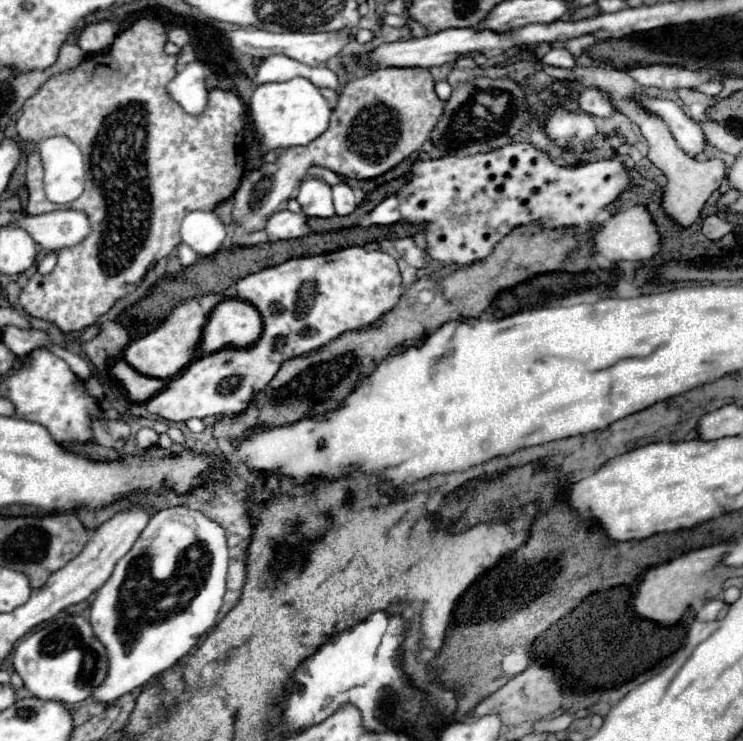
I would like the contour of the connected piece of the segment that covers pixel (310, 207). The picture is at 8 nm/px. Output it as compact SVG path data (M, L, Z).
M321 179L303 181L297 201L303 207L303 213L307 217L333 217L335 215L331 187Z

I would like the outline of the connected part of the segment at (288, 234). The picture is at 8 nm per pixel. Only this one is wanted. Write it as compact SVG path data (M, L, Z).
M279 211L265 223L265 231L269 235L269 241L281 241L281 239L293 239L303 237L309 233L307 229L307 217L303 213L291 213L291 211Z

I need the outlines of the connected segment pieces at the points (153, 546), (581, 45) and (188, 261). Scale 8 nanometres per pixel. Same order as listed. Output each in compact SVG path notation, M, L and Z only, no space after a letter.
M167 507L149 521L131 551L115 565L113 575L99 589L97 599L91 605L93 631L107 647L109 657L107 679L93 693L99 703L111 705L121 695L145 685L145 681L185 657L199 639L217 625L217 613L225 595L227 561L229 551L225 529L203 511L191 507Z
M583 35L583 37L577 37L577 39L571 39L571 41L567 41L567 45L565 45L565 49L571 53L571 55L581 55L589 45L593 45L597 39L593 37L593 35Z
M183 243L177 247L177 257L181 259L181 265L183 265L183 267L191 267L191 265L195 265L197 259L199 259L197 253L193 253L193 249L189 249L189 247L183 245Z

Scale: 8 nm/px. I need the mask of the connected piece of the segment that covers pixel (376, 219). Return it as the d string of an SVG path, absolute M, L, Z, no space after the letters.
M391 193L387 195L371 213L369 213L371 223L375 225L393 225L397 221L401 221L401 213L397 207L397 195Z

